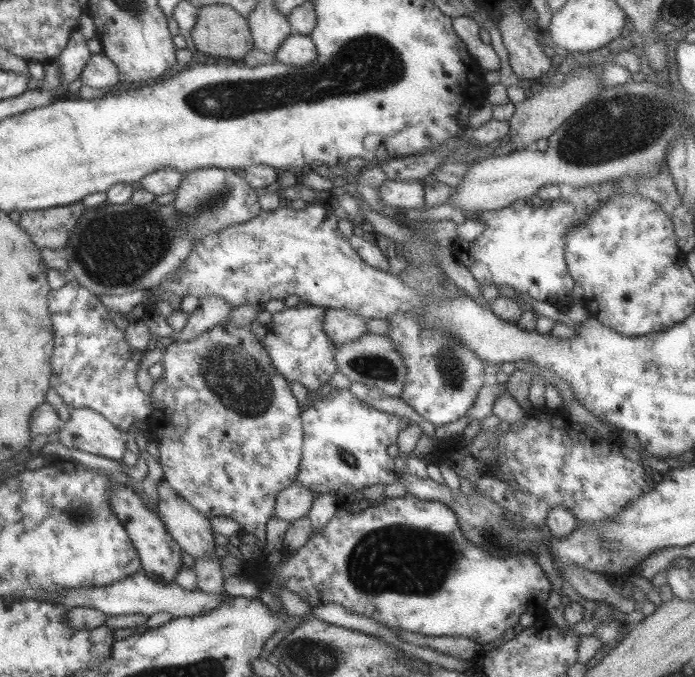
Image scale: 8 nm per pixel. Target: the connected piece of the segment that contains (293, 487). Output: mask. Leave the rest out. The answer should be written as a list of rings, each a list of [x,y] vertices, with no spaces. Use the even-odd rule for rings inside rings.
[[[295,480],[277,494],[274,516],[286,522],[298,520],[307,516],[314,499],[311,489]]]

